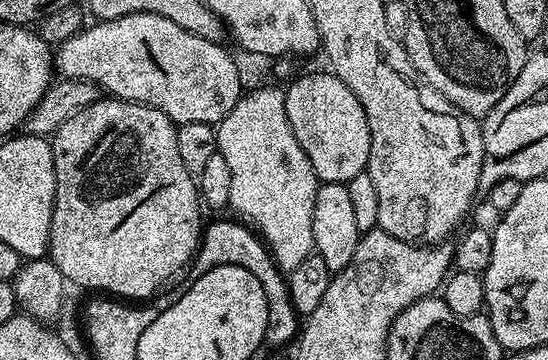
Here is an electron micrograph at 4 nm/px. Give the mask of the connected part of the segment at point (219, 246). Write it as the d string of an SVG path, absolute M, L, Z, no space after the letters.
M236 218L233 219L217 219L210 227L208 224L202 230L197 252L201 259L193 256L187 268L188 278L198 279L203 277L203 273L223 264L239 265L243 269L255 273L259 285L263 285L263 293L267 293L267 307L273 307L273 327L267 325L269 343L273 343L273 339L285 339L289 344L292 344L299 335L299 316L293 308L293 302L289 296L286 276L278 267L273 256L269 254L269 248L265 246L260 234L252 226L246 225Z

